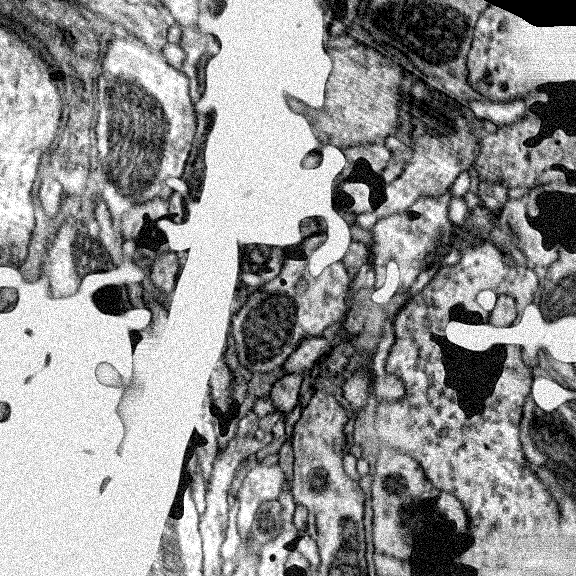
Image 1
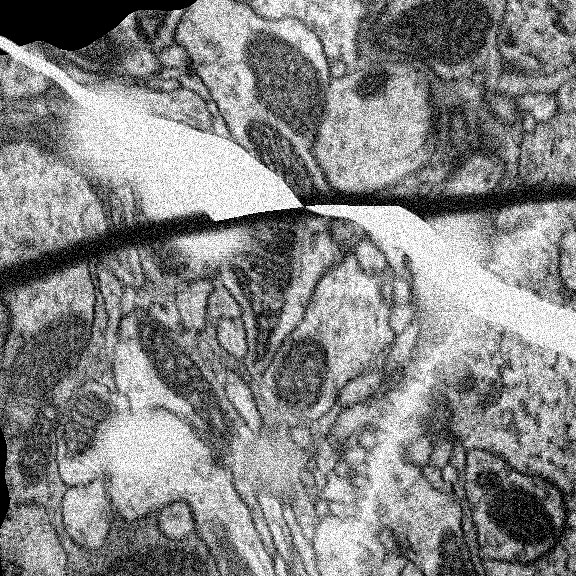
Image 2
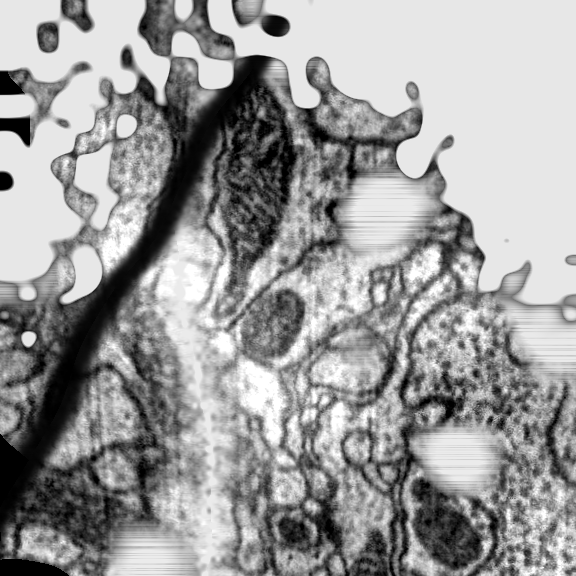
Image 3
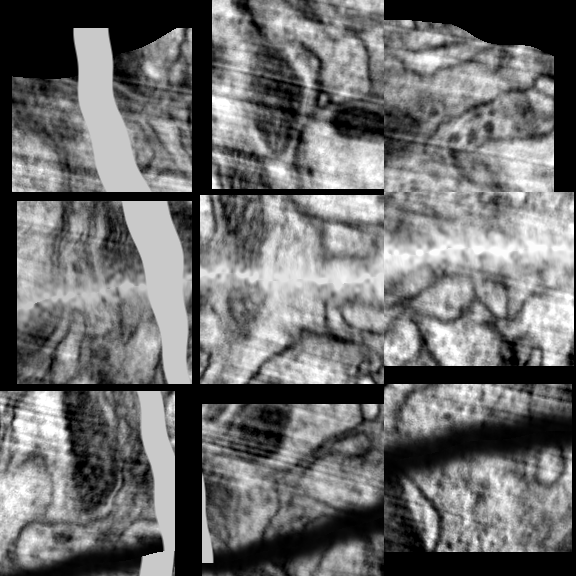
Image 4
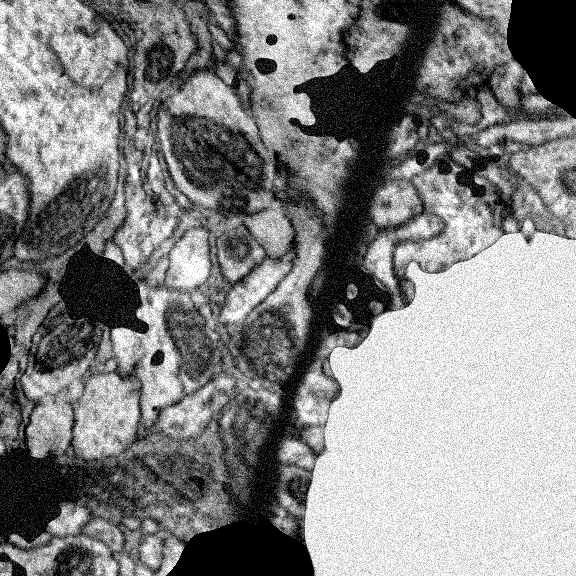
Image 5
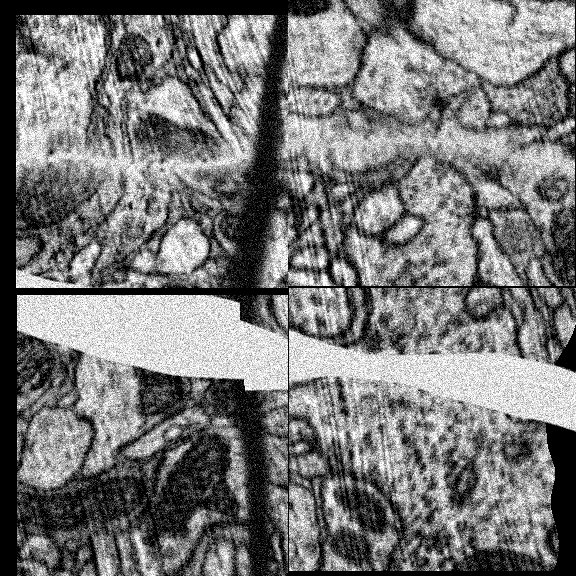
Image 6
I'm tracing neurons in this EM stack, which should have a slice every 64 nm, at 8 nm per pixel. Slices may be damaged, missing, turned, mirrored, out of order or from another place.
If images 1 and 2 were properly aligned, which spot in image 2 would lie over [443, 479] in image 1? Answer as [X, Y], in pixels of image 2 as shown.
[529, 463]

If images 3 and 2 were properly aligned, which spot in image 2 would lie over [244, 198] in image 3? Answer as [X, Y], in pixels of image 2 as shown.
[251, 254]

